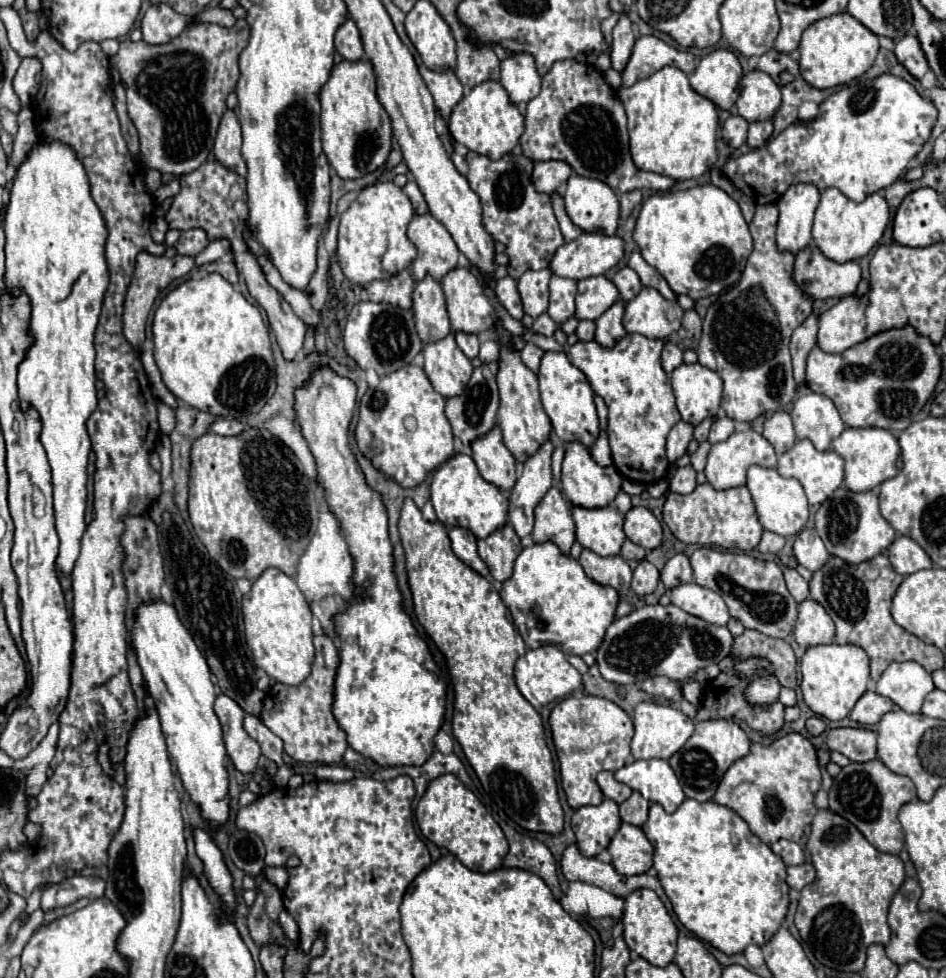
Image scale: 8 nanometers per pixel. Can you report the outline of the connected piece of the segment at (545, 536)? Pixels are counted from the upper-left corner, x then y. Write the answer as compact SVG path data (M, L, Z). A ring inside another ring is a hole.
M552 486L548 494L542 498L542 502L534 510L536 522L534 522L534 532L532 540L534 542L554 542L562 554L570 554L570 548L576 540L576 526L572 520L572 510L570 504L564 500L562 492Z

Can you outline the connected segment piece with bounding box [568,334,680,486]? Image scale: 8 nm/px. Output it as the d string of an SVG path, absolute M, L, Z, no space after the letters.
M626 334L614 348L602 348L594 340L576 342L568 348L570 362L586 374L594 394L602 396L608 406L608 440L614 468L622 478L644 486L666 476L670 462L664 444L670 428L680 420L670 378L660 366L660 354L666 342L670 338L660 340Z

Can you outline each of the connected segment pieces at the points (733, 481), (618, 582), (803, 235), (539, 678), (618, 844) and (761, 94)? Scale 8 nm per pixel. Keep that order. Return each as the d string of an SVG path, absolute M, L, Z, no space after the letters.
M744 430L744 432L734 432L728 440L718 442L712 446L710 454L708 454L708 462L706 462L706 478L708 484L714 490L728 490L728 488L736 488L746 484L746 470L748 466L758 464L758 466L766 466L766 468L776 468L776 452L770 446L770 442L766 442L766 438L762 434L756 434L754 430Z
M582 550L580 554L580 564L586 572L586 576L602 586L612 586L620 600L626 598L630 590L630 580L632 580L632 570L624 562L622 556L598 556L590 550Z
M794 184L778 200L780 218L776 230L776 246L780 252L798 254L810 244L812 220L818 200L820 192L810 184Z
M552 644L540 646L536 650L528 650L524 656L520 656L514 668L514 678L516 678L518 690L534 708L542 708L544 704L564 698L582 684L582 676L578 674L578 670L568 662L566 654Z
M622 824L612 838L608 852L612 856L612 866L618 870L618 874L634 876L644 874L652 868L654 846L648 842L646 834L638 826Z
M760 70L746 72L740 82L740 98L736 110L748 122L770 120L780 106L780 90L776 82Z

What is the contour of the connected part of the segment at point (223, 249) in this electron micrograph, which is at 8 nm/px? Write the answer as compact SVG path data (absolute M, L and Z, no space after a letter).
M214 240L194 260L196 260L196 266L202 266L202 264L208 264L226 256L228 252L230 252L230 244L226 240Z

